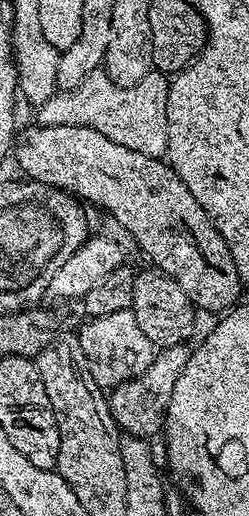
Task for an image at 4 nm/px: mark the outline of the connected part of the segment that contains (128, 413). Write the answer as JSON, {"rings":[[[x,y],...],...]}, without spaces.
{"rings":[[[186,343],[159,348],[152,363],[139,377],[133,377],[130,381],[120,383],[109,390],[110,414],[114,417],[115,426],[123,434],[154,439],[157,433],[159,436],[163,432],[168,403],[172,399],[172,387],[180,371],[184,371],[191,352],[191,346]]]}

